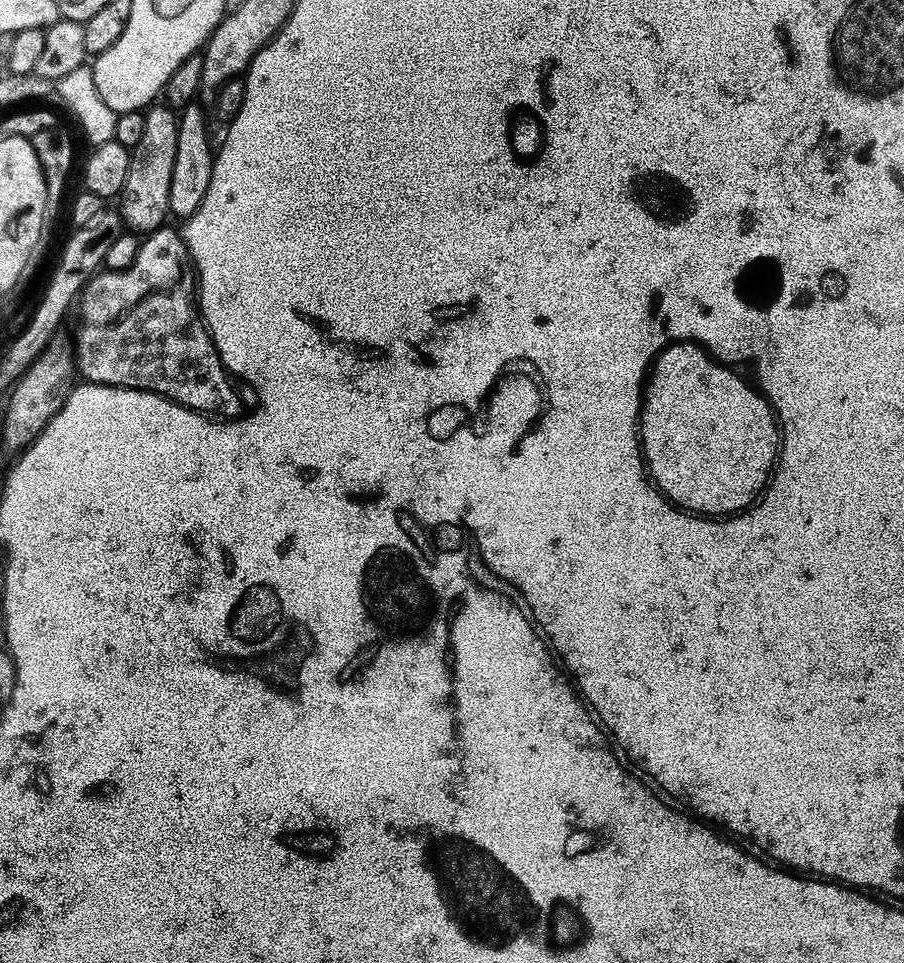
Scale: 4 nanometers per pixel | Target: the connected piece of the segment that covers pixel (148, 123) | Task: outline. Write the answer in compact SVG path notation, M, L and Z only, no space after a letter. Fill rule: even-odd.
M156 102L143 113L142 138L129 151L130 170L126 170L126 186L118 197L118 211L125 229L136 234L147 234L165 227L169 219L170 180L177 157L179 119L175 108Z

